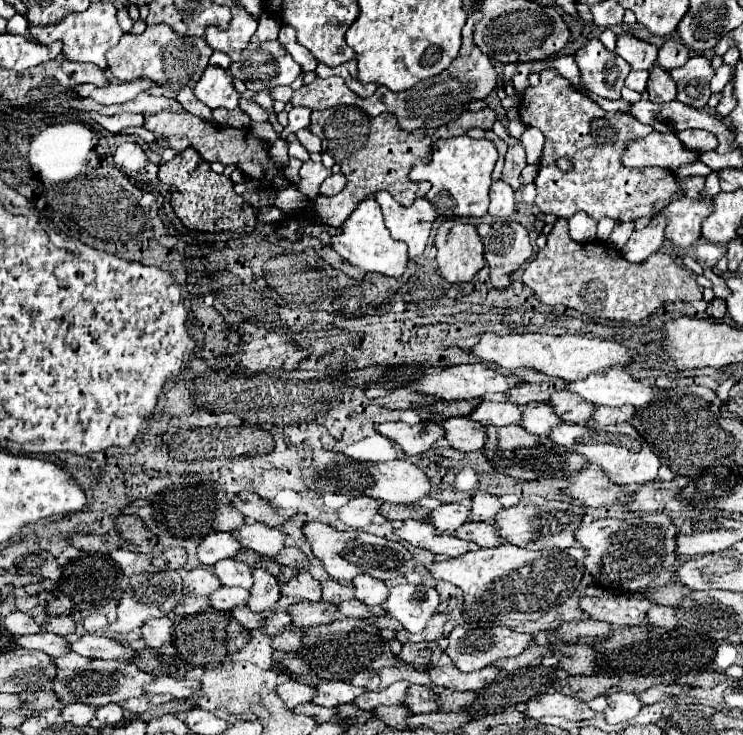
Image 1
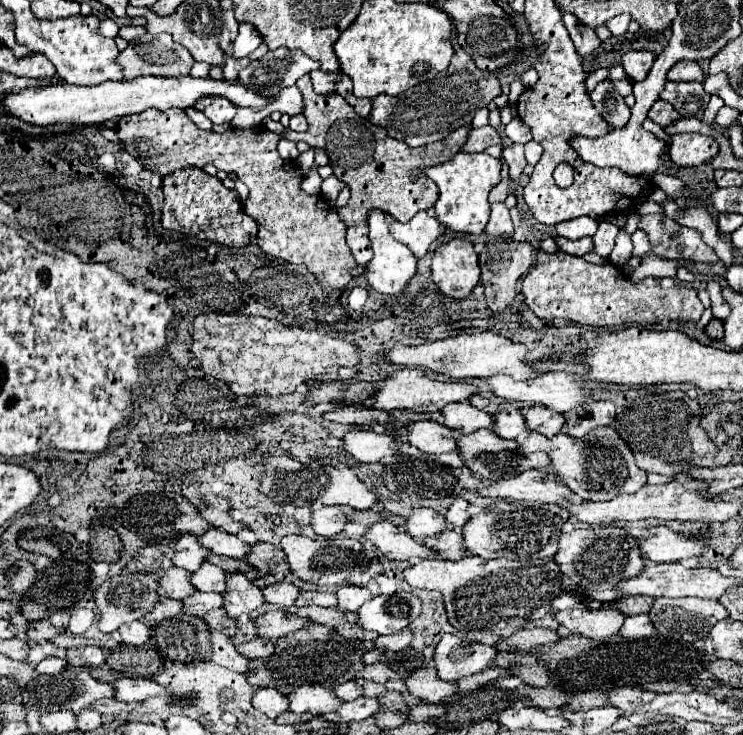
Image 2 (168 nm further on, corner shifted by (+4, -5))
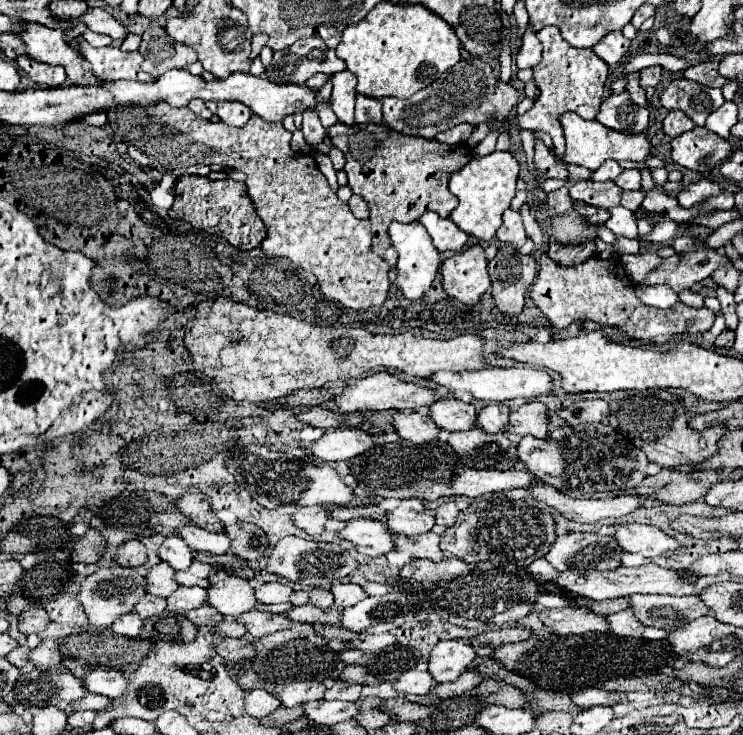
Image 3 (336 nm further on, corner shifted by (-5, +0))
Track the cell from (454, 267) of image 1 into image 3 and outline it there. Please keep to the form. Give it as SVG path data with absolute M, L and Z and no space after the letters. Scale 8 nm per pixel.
M472 245L462 253L444 259L440 267L444 293L464 305L476 305L490 287L486 267L488 261L482 245Z

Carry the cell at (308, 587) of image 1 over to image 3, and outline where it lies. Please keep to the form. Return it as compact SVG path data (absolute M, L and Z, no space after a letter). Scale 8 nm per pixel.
M264 583L254 589L258 603L286 603L292 595L292 589L282 583Z

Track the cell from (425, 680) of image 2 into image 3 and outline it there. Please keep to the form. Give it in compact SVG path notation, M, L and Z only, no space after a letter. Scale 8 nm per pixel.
M404 671L396 681L394 689L402 695L426 695L430 689L434 689L436 683L430 679L428 671Z

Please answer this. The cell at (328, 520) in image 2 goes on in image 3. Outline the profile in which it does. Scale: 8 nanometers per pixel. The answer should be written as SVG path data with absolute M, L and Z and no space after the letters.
M314 505L314 507L298 507L298 511L292 515L292 523L306 531L308 535L318 535L322 533L324 529L324 523L330 519L330 513L320 507L320 505Z

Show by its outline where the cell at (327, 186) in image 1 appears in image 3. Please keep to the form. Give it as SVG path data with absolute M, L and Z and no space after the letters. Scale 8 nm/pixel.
M352 195L352 199L348 201L348 205L350 205L350 211L354 213L354 217L358 217L358 219L368 219L368 203L366 203L362 197Z

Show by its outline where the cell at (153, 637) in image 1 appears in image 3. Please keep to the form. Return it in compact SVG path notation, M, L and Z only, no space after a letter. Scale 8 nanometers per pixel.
M134 613L120 615L120 619L116 619L116 623L112 623L112 631L116 635L124 635L124 637L138 637L140 629L142 629L142 619Z

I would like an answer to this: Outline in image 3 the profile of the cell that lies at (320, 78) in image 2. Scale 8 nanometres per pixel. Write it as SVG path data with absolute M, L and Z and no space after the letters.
M350 71L332 75L332 109L344 125L354 125L354 99L356 99L356 77Z

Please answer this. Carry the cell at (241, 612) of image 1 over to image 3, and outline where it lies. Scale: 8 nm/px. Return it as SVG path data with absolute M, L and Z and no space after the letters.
M206 603L202 607L198 607L198 609L186 611L184 617L194 621L194 625L198 625L198 627L212 627L212 625L216 625L216 623L220 623L224 619L214 607L210 607Z

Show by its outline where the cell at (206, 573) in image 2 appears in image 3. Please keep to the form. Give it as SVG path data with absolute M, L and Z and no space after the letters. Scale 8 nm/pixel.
M192 563L188 569L176 573L176 583L186 585L186 587L208 587L208 575L212 567L206 563Z

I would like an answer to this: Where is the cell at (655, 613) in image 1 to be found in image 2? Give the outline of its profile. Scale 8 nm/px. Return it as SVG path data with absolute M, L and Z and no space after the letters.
M637 614L637 616L625 618L625 624L619 634L625 638L631 638L631 640L637 640L637 638L649 636L653 632L657 632L657 628L655 628L655 624L651 624L651 618L647 614Z

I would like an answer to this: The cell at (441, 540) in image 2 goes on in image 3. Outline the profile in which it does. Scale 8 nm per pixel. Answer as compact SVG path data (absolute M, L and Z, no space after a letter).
M428 531L422 535L396 535L394 537L394 549L396 551L408 551L416 559L430 559L430 561L442 561L446 555L440 549L440 535Z

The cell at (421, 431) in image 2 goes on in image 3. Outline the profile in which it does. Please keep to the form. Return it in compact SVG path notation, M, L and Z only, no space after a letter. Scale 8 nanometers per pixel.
M394 411L390 417L390 423L400 439L406 439L410 443L428 443L438 437L438 427L432 423L428 415L416 413L416 411Z

